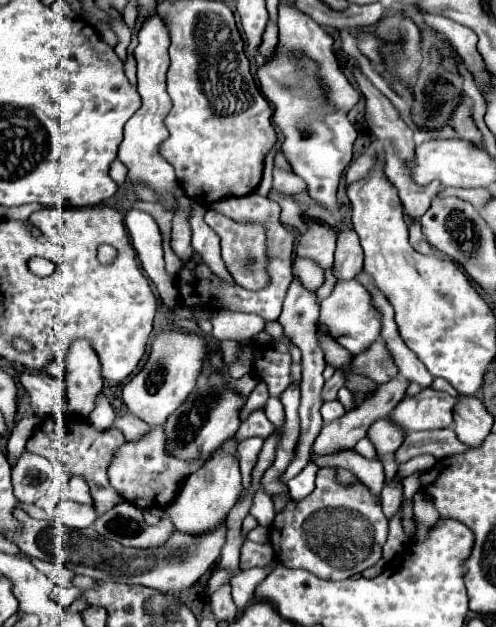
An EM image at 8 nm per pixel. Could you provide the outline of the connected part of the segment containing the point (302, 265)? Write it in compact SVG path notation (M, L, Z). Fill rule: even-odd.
M295 256L295 258L293 258L293 274L295 274L295 278L301 282L301 286L307 288L309 292L315 292L315 290L321 288L323 282L325 282L323 268L321 268L315 260L311 260L311 258Z

